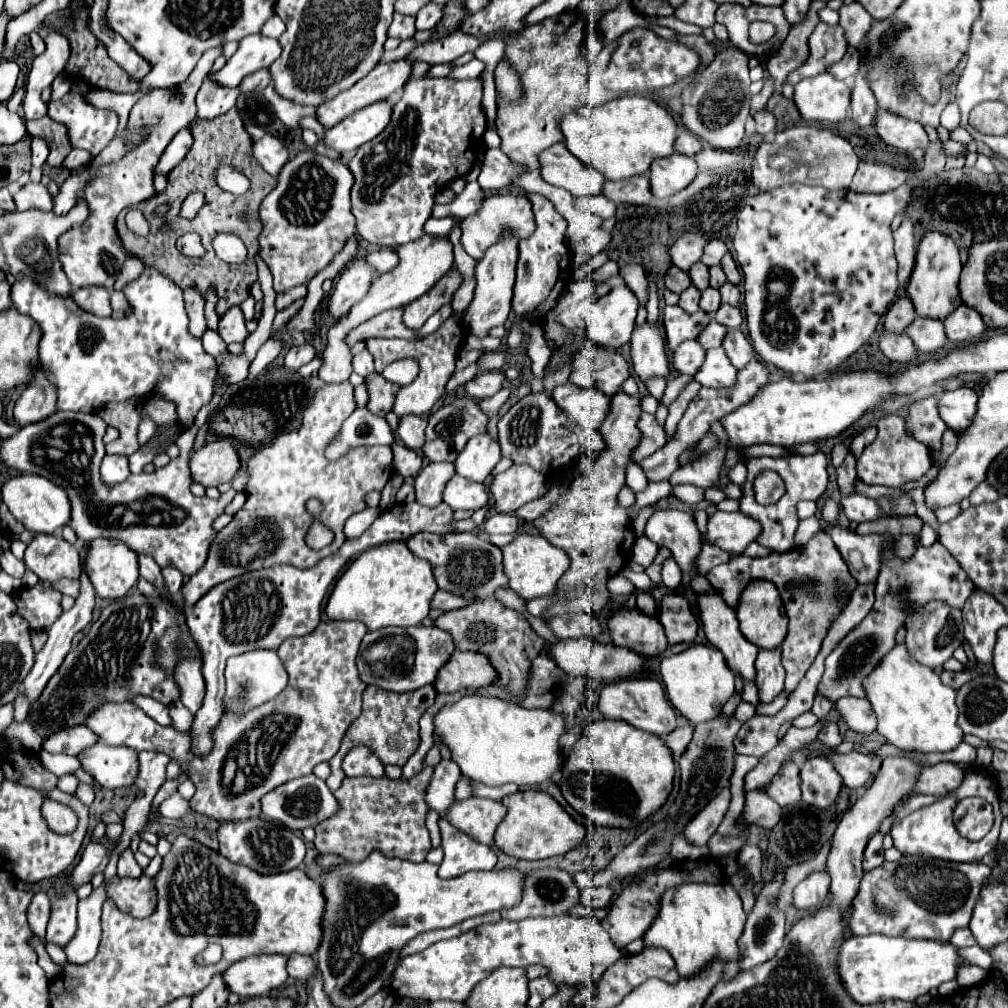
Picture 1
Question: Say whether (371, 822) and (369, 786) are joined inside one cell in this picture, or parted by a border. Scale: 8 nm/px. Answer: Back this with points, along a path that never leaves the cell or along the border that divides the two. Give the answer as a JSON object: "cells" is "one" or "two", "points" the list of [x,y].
{"cells":"one","points":[[360,802]]}

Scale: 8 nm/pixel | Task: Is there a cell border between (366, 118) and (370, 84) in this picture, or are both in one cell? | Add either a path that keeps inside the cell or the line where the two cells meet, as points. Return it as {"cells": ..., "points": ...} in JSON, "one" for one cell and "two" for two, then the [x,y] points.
{"cells":"two","points":[[326,130],[331,129],[331,127],[340,123],[349,115],[373,103],[391,99]]}

